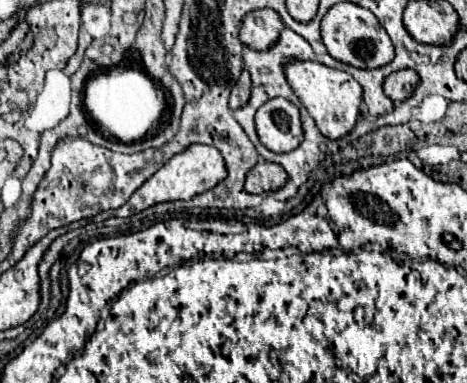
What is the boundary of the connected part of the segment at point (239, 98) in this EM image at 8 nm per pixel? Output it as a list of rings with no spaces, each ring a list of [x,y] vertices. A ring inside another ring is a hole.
[[[244,69],[240,73],[240,79],[236,81],[236,85],[230,91],[230,101],[228,101],[230,109],[238,109],[238,107],[246,105],[248,97],[250,97],[250,73]]]

